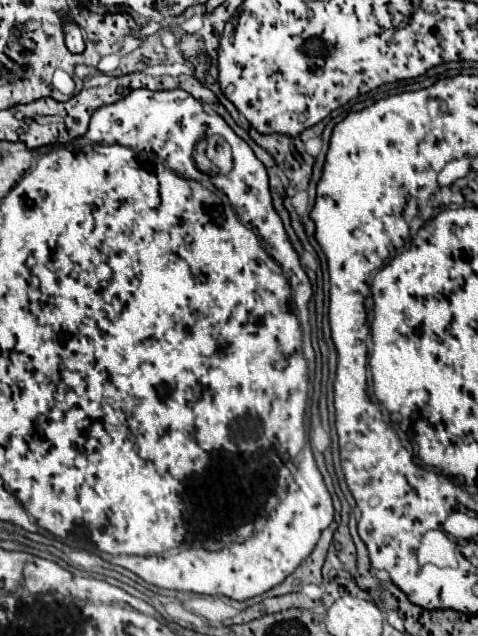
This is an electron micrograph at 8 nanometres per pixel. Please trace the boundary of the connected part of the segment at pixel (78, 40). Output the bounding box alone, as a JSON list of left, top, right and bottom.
[63,16,85,52]

